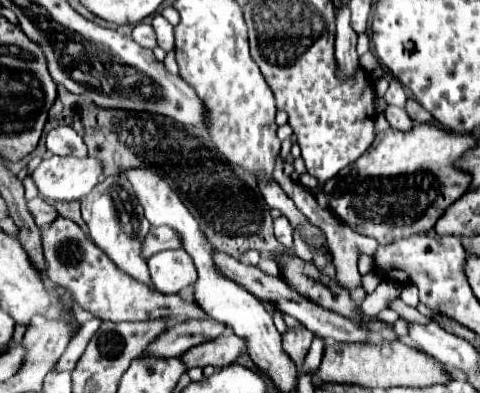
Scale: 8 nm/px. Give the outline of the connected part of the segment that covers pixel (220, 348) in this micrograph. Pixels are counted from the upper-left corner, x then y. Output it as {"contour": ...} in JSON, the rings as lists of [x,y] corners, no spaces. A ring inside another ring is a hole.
{"contour":[[[228,333],[228,335],[220,335],[218,339],[204,341],[188,349],[180,359],[186,365],[186,371],[192,367],[206,367],[206,365],[214,365],[220,369],[220,367],[230,365],[244,349],[246,347],[242,339],[236,339],[234,333]]]}

